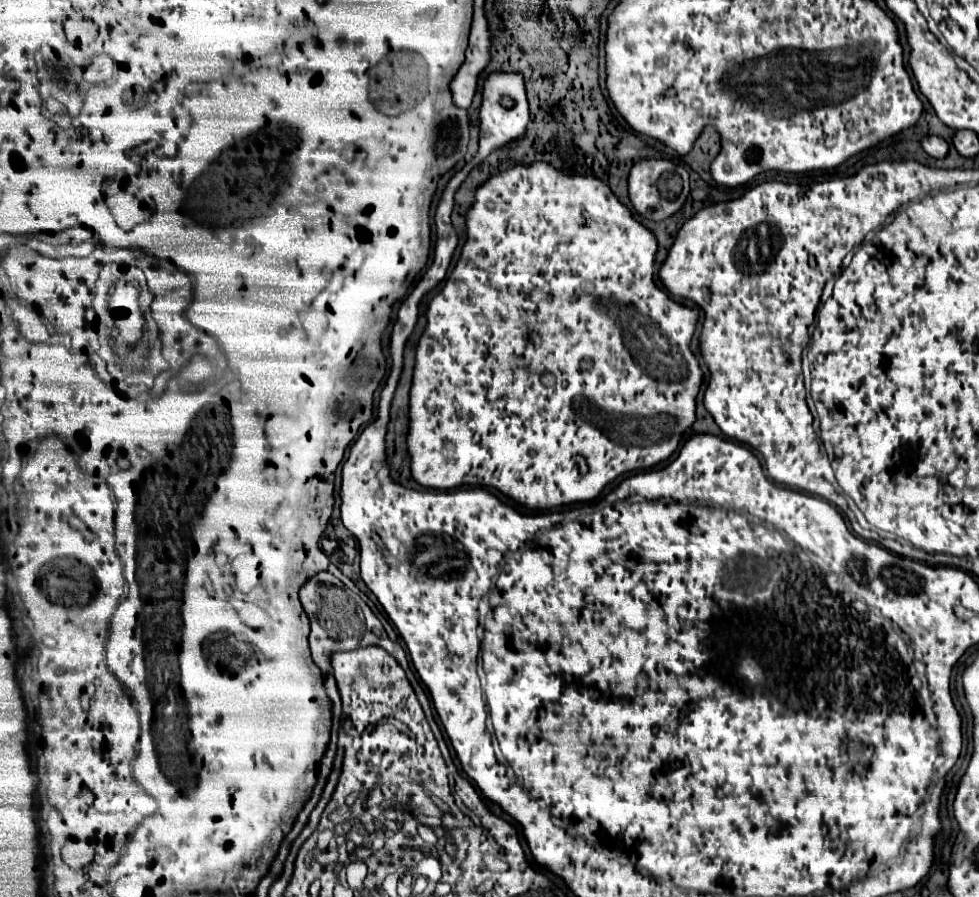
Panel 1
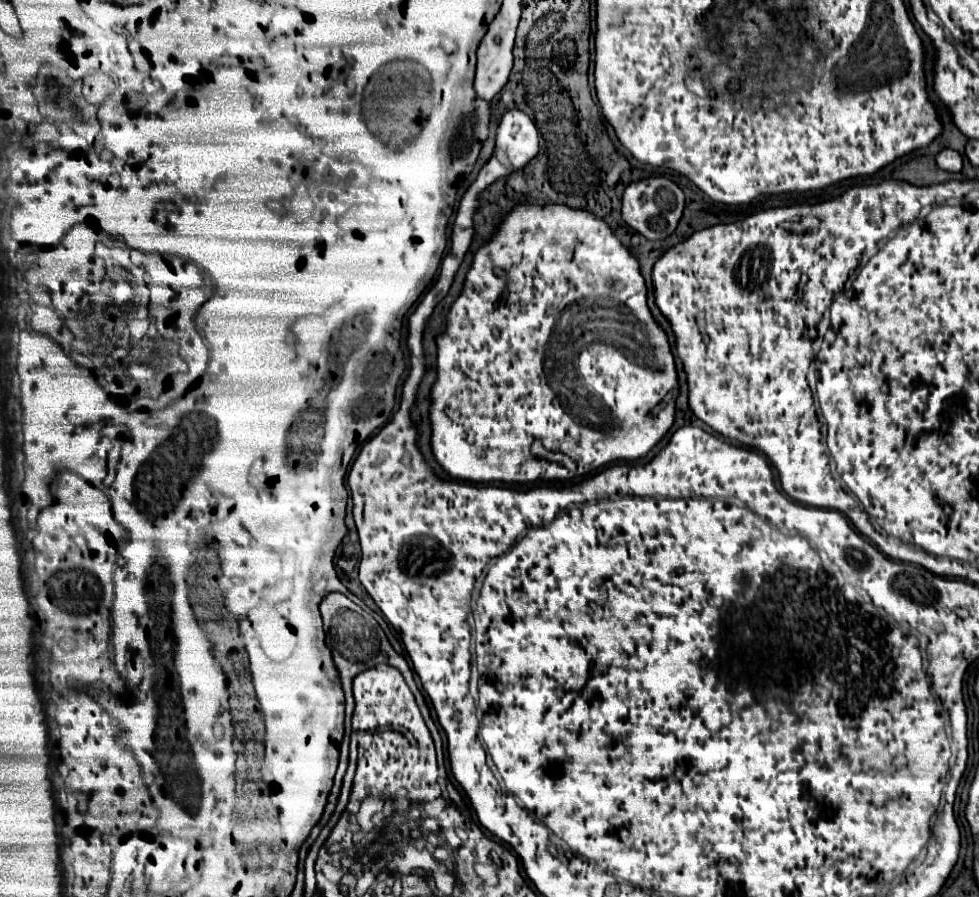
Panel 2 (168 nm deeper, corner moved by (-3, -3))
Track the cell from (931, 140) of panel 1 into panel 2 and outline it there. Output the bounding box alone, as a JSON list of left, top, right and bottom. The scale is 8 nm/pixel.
[937,148,963,172]

